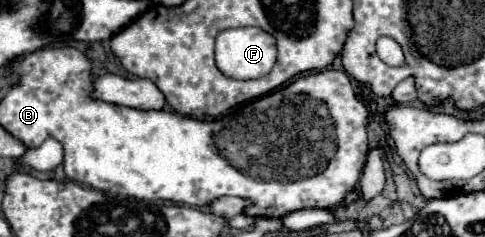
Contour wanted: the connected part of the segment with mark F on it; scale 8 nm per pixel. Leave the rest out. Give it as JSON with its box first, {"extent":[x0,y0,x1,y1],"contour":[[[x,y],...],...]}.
{"extent":[216,28,276,80],"contour":[[[234,28],[216,36],[216,66],[230,78],[250,80],[266,76],[276,62],[276,42],[260,28]]]}

